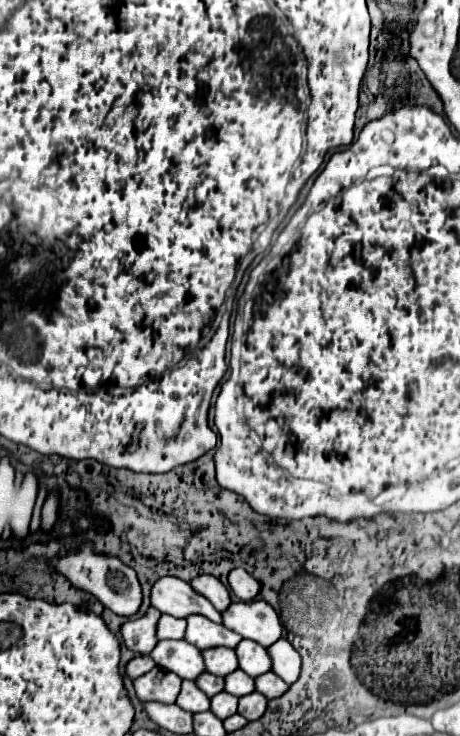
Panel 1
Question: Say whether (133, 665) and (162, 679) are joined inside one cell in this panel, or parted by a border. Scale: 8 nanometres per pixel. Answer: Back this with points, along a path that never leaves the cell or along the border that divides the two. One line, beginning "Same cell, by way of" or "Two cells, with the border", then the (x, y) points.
Two cells, with the border (134, 680), (136, 678), (139, 678), (140, 676), (145, 676), (148, 672), (152, 671), (152, 668), (155, 668), (157, 665)

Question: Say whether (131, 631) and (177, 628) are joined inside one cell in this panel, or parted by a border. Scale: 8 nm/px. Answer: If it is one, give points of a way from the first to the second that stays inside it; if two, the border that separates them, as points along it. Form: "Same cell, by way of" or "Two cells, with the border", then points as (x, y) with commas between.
Two cells, with the border (159, 641), (157, 635), (157, 627), (160, 618), (162, 617), (162, 614)

